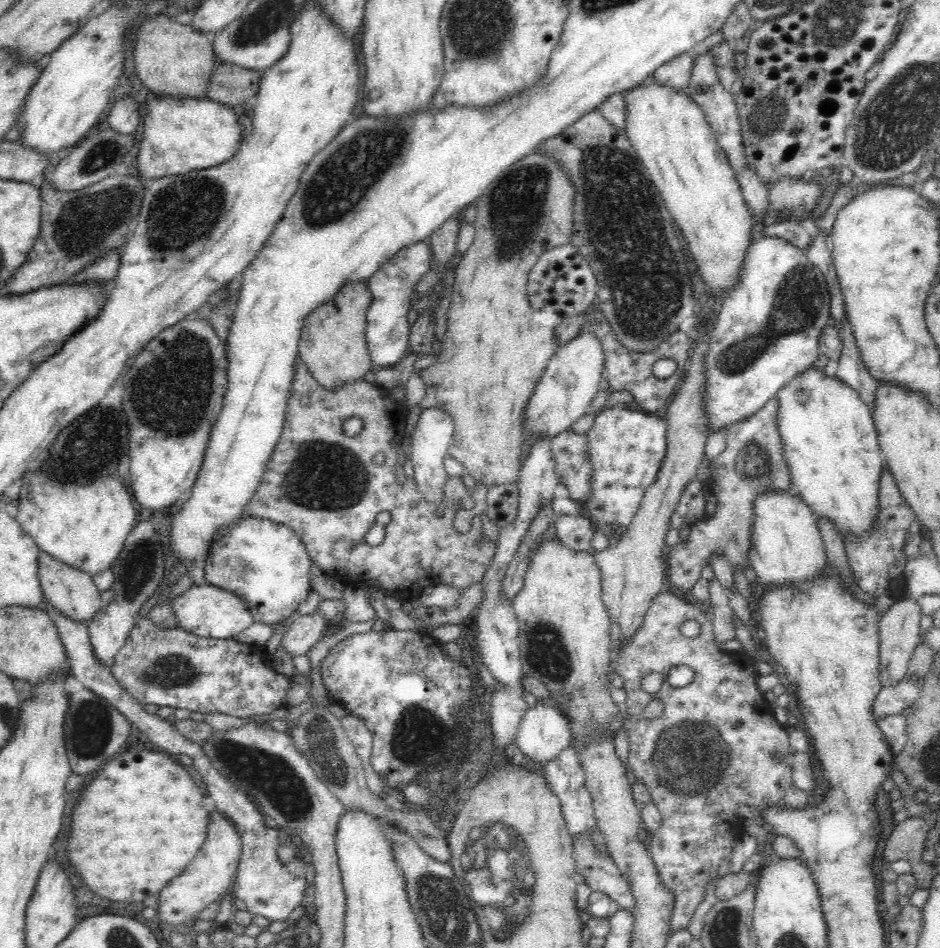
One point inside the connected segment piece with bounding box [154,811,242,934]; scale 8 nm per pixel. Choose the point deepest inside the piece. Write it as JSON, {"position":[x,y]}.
{"position":[211,874]}

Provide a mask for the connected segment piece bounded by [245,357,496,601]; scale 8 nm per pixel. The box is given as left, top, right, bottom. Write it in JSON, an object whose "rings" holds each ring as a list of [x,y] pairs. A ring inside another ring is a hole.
{"rings":[[[298,357],[282,436],[267,462],[256,494],[246,506],[246,516],[268,519],[290,527],[300,537],[311,562],[317,564],[321,572],[330,572],[334,576],[352,574],[351,582],[357,585],[361,581],[376,580],[385,594],[401,601],[417,599],[424,588],[438,583],[454,588],[468,588],[480,583],[484,570],[490,566],[496,552],[496,542],[485,539],[481,544],[478,543],[478,538],[483,535],[482,522],[480,516],[472,513],[475,503],[462,479],[448,477],[443,486],[446,493],[446,500],[442,504],[444,512],[440,516],[435,514],[435,506],[424,501],[414,480],[404,486],[396,482],[396,455],[401,451],[400,445],[405,434],[405,415],[402,400],[394,395],[387,384],[370,383],[362,379],[346,383],[340,390],[325,390]],[[352,416],[360,416],[364,420],[364,430],[358,436],[348,438],[341,427],[344,420]],[[378,453],[384,456],[382,463],[374,460]],[[460,507],[472,515],[471,528],[464,534],[458,533],[452,523]],[[383,511],[391,514],[391,522],[385,528],[386,537],[379,545],[369,545],[364,536],[374,526],[378,513]]]}

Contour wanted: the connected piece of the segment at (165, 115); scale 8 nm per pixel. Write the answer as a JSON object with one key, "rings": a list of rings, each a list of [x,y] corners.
{"rings":[[[152,96],[148,100],[143,128],[136,168],[145,178],[186,174],[224,164],[236,156],[243,142],[242,125],[234,114],[234,109],[206,97]]]}

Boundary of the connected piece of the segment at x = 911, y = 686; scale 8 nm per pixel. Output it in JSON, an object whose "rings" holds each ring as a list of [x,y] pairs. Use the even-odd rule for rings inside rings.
{"rings":[[[905,676],[900,682],[881,687],[872,704],[872,717],[878,722],[888,715],[898,714],[908,708],[920,696],[923,681]]]}

